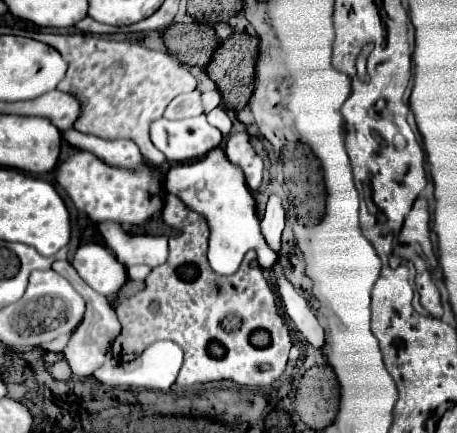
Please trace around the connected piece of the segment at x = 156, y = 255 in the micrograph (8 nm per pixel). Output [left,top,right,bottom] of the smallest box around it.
[98,221,168,267]

